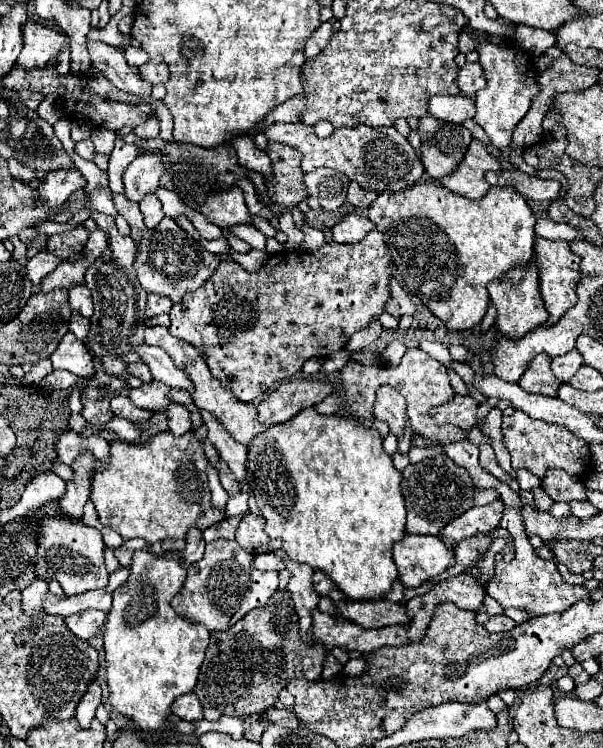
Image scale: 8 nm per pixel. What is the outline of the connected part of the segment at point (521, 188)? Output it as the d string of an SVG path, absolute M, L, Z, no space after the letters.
M505 169L499 173L489 171L487 181L497 187L513 187L517 193L521 193L525 199L533 201L555 201L561 193L561 183L553 179L539 179L527 173L521 173L517 169Z

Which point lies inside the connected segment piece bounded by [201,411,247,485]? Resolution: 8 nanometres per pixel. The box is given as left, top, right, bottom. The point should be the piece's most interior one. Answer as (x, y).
(235, 454)

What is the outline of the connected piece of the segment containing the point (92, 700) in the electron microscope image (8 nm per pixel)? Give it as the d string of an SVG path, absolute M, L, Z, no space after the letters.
M93 681L91 687L87 689L87 695L83 695L83 699L79 701L79 707L75 711L75 719L81 729L87 729L91 725L99 705L101 705L101 687Z

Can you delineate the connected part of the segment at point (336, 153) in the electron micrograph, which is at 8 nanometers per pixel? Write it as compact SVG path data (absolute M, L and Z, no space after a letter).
M275 123L265 129L265 135L269 143L295 147L303 155L301 169L305 173L315 171L319 167L329 167L345 173L351 181L357 181L363 189L371 189L377 193L383 191L397 193L407 187L413 187L425 173L423 163L417 157L415 149L395 127L359 125L355 129L335 129L331 137L321 139L315 135L312 126L304 123Z

